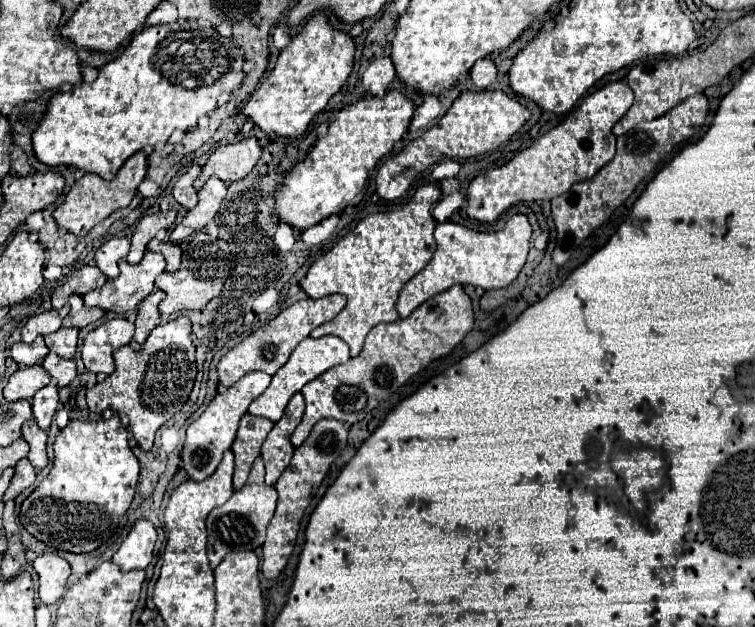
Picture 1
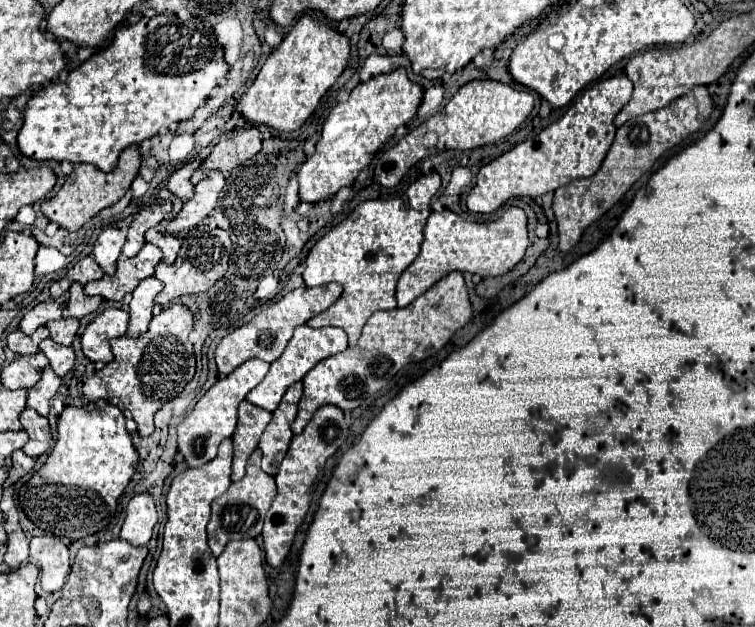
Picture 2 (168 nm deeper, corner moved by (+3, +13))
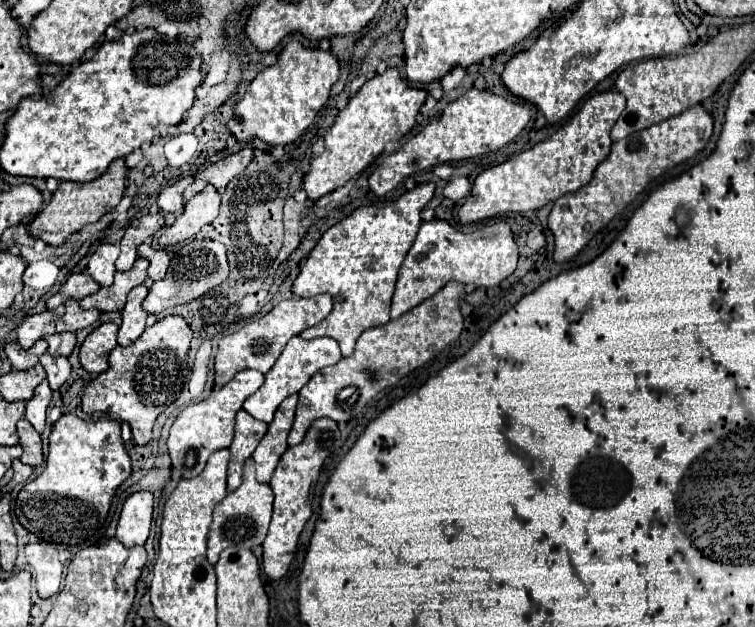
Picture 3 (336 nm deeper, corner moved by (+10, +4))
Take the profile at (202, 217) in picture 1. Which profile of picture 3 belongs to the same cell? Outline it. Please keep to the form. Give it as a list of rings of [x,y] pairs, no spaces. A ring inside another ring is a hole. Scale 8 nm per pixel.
[[[205,186],[199,194],[195,194],[187,204],[185,204],[185,212],[181,216],[177,216],[177,220],[173,222],[173,226],[169,226],[163,236],[159,238],[159,244],[171,246],[177,242],[187,242],[191,238],[197,236],[197,232],[205,226],[211,224],[217,214],[219,214],[219,192],[211,186]]]

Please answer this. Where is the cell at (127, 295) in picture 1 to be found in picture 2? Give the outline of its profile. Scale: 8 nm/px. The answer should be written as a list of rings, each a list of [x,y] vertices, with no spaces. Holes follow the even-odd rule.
[[[146,243],[140,253],[132,259],[120,257],[118,269],[114,275],[104,275],[100,281],[90,281],[84,285],[86,295],[100,295],[108,301],[120,301],[128,293],[136,289],[136,285],[154,275],[154,267],[162,261],[162,251],[150,243]]]

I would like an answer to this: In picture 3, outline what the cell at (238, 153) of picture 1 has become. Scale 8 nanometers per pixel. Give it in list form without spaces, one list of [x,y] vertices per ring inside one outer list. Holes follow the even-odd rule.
[[[245,146],[241,148],[239,152],[231,154],[231,156],[225,156],[213,164],[209,164],[205,170],[201,170],[197,174],[197,178],[203,182],[203,188],[207,184],[213,184],[217,190],[225,188],[239,172],[243,172],[247,168],[247,164],[251,162],[253,158],[253,146]]]

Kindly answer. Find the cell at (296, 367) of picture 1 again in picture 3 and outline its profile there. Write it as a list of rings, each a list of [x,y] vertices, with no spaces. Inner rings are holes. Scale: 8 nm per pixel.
[[[293,336],[287,342],[287,346],[281,352],[281,356],[277,358],[277,364],[273,364],[273,368],[265,374],[263,386],[245,400],[243,410],[249,412],[253,418],[259,418],[261,422],[267,422],[269,424],[273,420],[273,414],[277,410],[277,404],[283,402],[287,394],[297,394],[317,370],[321,370],[325,366],[331,366],[331,364],[337,364],[341,358],[343,356],[341,356],[339,344],[333,338],[303,340],[301,336]]]

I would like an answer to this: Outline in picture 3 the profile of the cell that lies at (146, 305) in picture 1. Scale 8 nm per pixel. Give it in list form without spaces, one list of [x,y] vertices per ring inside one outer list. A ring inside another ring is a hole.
[[[135,286],[129,296],[127,296],[127,304],[123,308],[123,324],[119,326],[119,336],[117,342],[119,346],[129,346],[133,344],[145,330],[145,318],[147,312],[141,308],[141,302],[147,296],[147,286]]]

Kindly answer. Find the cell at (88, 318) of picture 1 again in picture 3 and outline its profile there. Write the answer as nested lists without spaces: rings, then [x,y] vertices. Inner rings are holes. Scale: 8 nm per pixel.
[[[71,298],[65,302],[65,314],[57,320],[57,332],[75,332],[79,328],[87,328],[91,324],[95,324],[99,320],[99,310],[91,308],[91,310],[81,310],[79,304]]]

